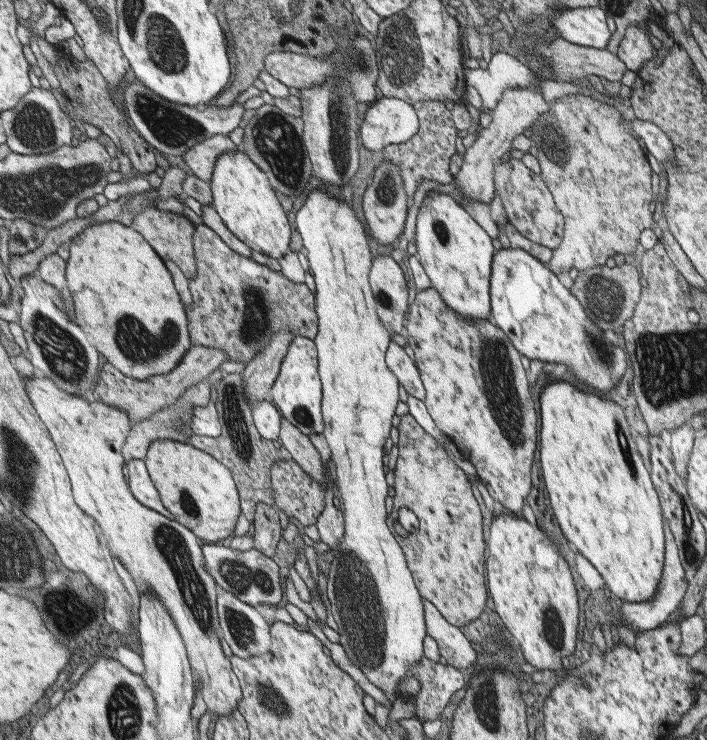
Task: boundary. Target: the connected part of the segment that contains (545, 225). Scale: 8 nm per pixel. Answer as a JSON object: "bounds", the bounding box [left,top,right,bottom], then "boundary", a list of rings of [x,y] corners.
{"bounds":[493,158,564,250],"boundary":[[[510,158],[493,165],[494,196],[499,196],[507,220],[519,234],[551,250],[559,247],[564,218],[542,177],[527,169],[520,160]]]}

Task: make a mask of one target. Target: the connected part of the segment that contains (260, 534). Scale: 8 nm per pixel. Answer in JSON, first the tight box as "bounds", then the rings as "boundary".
{"bounds":[253,503,283,557],"boundary":[[[259,503],[253,524],[256,549],[274,557],[283,534],[279,512],[270,504]]]}

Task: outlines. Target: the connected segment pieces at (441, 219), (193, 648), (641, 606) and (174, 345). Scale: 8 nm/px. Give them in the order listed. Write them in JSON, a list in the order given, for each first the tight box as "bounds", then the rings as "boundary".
[{"bounds":[414,192,494,320],"boundary":[[[429,192],[417,211],[414,240],[415,256],[443,304],[457,316],[491,320],[489,264],[494,256],[491,238],[469,218],[459,201],[446,194]]]},{"bounds":[24,376,243,718],"boundary":[[[44,376],[43,378],[31,377],[24,380],[24,386],[31,402],[49,429],[71,476],[77,504],[89,513],[89,516],[95,518],[103,540],[107,540],[113,556],[120,560],[131,574],[137,590],[142,593],[149,592],[149,590],[155,591],[163,604],[170,610],[190,652],[194,676],[197,678],[198,687],[202,690],[209,710],[215,712],[219,718],[233,716],[232,712],[237,711],[239,702],[243,700],[243,690],[239,686],[239,678],[235,676],[235,672],[231,668],[231,660],[225,656],[225,652],[221,648],[223,634],[218,611],[217,583],[205,568],[204,550],[202,549],[204,545],[201,546],[202,538],[185,525],[174,519],[169,520],[167,516],[163,516],[163,513],[144,505],[135,498],[134,492],[129,490],[129,483],[125,478],[125,472],[123,472],[126,463],[123,447],[126,446],[133,425],[128,412],[118,406],[109,406],[99,400],[91,401],[84,396],[67,393],[55,385],[53,380]]]},{"bounds":[620,530,687,630],"boundary":[[[663,530],[665,532],[665,560],[663,560],[662,573],[657,583],[657,590],[650,599],[640,602],[627,602],[622,601],[620,606],[620,616],[624,619],[627,626],[635,626],[635,630],[649,630],[654,629],[663,624],[671,612],[675,612],[678,608],[678,604],[684,597],[687,588],[687,577],[681,564],[679,564],[679,558],[677,558],[677,548],[675,548],[675,542],[673,542],[673,536],[669,530]]]},{"bounds":[65,220,193,381],"boundary":[[[114,220],[95,222],[70,242],[69,251],[65,276],[70,292],[75,292],[77,320],[83,324],[83,330],[99,352],[103,352],[113,366],[132,379],[145,381],[149,377],[175,371],[193,345],[192,319],[166,261],[143,238],[143,233]]]}]

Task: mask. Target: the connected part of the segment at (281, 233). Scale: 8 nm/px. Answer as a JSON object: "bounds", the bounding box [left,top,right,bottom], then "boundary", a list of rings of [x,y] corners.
{"bounds":[212,149,293,259],"boundary":[[[243,149],[224,152],[212,178],[213,206],[225,224],[253,250],[273,259],[291,250],[293,226],[283,210],[268,174]]]}

